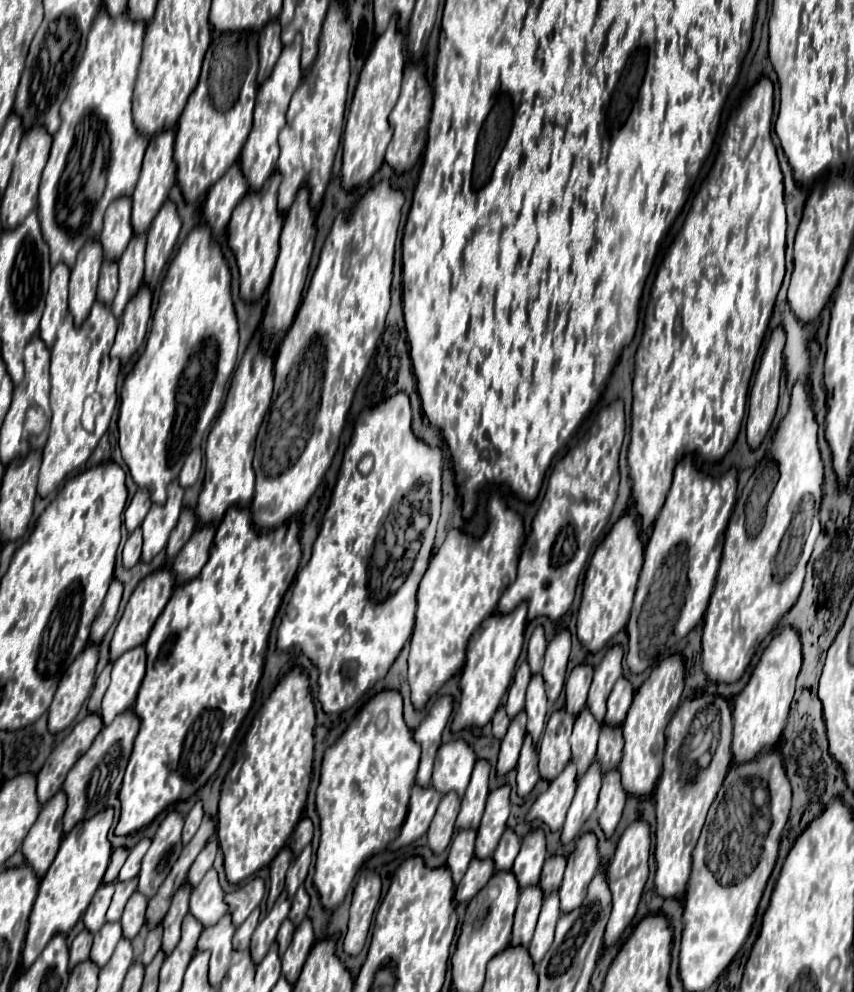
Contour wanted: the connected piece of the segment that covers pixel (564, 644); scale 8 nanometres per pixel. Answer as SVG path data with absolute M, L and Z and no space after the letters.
M562 630L548 644L546 662L544 662L544 670L542 670L542 676L546 682L546 696L548 696L550 704L554 704L558 700L558 696L564 688L568 656L570 656L570 632Z

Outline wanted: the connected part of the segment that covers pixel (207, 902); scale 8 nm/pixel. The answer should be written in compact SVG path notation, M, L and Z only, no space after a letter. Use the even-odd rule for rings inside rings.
M210 870L204 880L192 890L190 912L202 922L204 928L214 926L228 912L228 906L224 902L224 890L218 882L216 870Z

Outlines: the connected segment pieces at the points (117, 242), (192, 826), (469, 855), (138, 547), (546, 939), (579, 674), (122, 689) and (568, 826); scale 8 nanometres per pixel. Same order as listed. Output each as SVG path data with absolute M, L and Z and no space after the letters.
M118 198L108 206L104 216L104 230L100 236L104 260L116 262L120 254L124 254L132 236L134 232L130 224L130 198Z
M196 802L194 808L190 810L190 814L188 814L186 820L184 820L184 832L182 832L182 844L184 844L184 846L192 840L192 836L194 836L196 830L200 828L202 816L204 816L204 812L202 812L202 804Z
M460 830L452 840L448 854L448 870L452 874L454 884L460 882L460 878L468 870L468 862L474 858L474 840L476 840L474 830Z
M134 530L122 550L122 560L124 560L124 568L130 570L132 566L136 566L136 562L140 560L142 554L142 530Z
M552 892L550 896L544 898L538 926L536 926L532 944L528 948L534 964L540 964L544 954L548 952L548 946L552 944L552 938L554 938L554 928L556 928L558 918L560 918L560 900L558 900L558 892Z
M580 664L572 670L572 674L566 680L566 710L572 716L578 716L580 710L586 706L588 688L592 682L594 668L588 664Z
M144 646L128 650L114 662L112 682L102 700L102 710L100 710L100 716L106 726L108 722L112 722L112 718L122 714L124 710L134 708L136 694L138 694L144 674L146 674Z
M594 762L588 768L588 772L578 780L576 796L574 796L572 806L568 810L566 824L562 828L562 836L560 836L560 842L562 844L570 844L572 840L578 838L584 822L592 816L592 812L596 808L600 786L602 786L602 774L600 774L598 762Z

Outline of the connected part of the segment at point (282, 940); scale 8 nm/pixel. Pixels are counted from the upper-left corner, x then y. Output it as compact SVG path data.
M284 920L284 924L280 926L280 932L278 932L278 946L280 946L280 956L286 952L286 948L290 946L292 942L292 934L294 934L294 924L290 920Z

